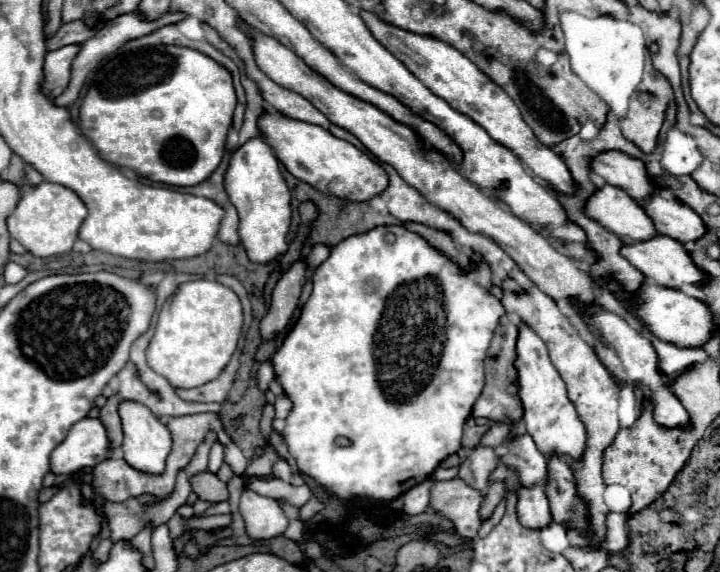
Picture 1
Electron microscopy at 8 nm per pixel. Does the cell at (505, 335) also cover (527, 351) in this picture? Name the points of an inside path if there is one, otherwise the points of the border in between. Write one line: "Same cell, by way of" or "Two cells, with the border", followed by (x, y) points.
Two cells, with the border (519, 322), (519, 336), (518, 343), (516, 344), (518, 357), (515, 365), (518, 369), (519, 395), (524, 405), (524, 415), (521, 424)

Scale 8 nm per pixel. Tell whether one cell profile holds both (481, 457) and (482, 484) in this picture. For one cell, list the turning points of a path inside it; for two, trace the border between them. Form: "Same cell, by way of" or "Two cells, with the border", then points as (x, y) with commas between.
Same cell, by way of (481, 471)

